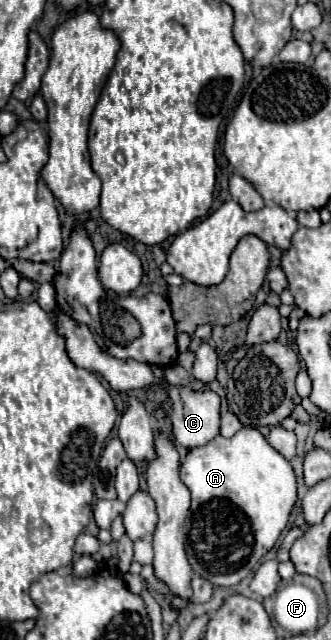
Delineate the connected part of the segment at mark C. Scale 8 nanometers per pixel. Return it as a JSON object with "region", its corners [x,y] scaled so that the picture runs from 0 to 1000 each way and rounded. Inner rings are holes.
{"region":[[[520,603],[508,609],[508,619],[520,625],[514,641],[514,659],[520,659],[520,681],[538,691],[538,697],[556,700],[598,700],[622,697],[634,688],[647,688],[665,678],[665,619],[640,609],[574,609],[574,606],[538,606]]]}

